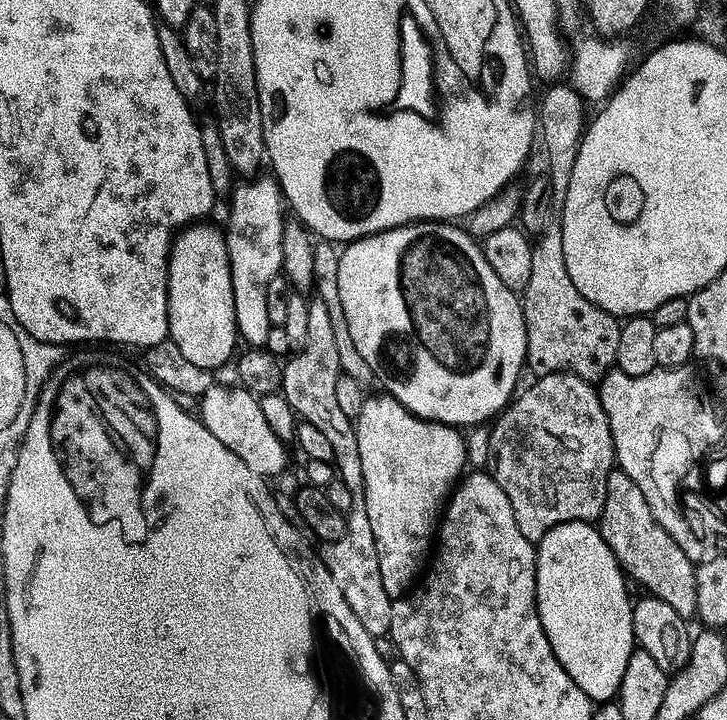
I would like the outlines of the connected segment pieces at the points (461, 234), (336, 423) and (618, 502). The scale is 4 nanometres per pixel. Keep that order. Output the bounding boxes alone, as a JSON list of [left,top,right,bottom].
[[338,220,528,430],[282,298,392,638],[598,474,698,621]]

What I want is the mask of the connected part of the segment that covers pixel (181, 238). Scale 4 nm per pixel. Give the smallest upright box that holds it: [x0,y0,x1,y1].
[168,222,238,374]

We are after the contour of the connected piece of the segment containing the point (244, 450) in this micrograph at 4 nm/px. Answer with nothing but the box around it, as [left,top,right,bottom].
[198,386,288,478]

